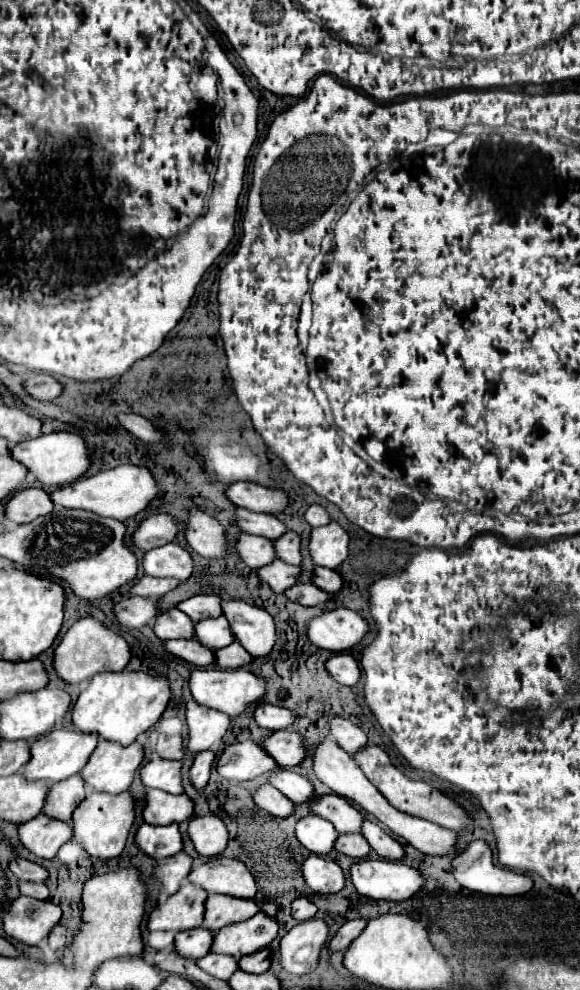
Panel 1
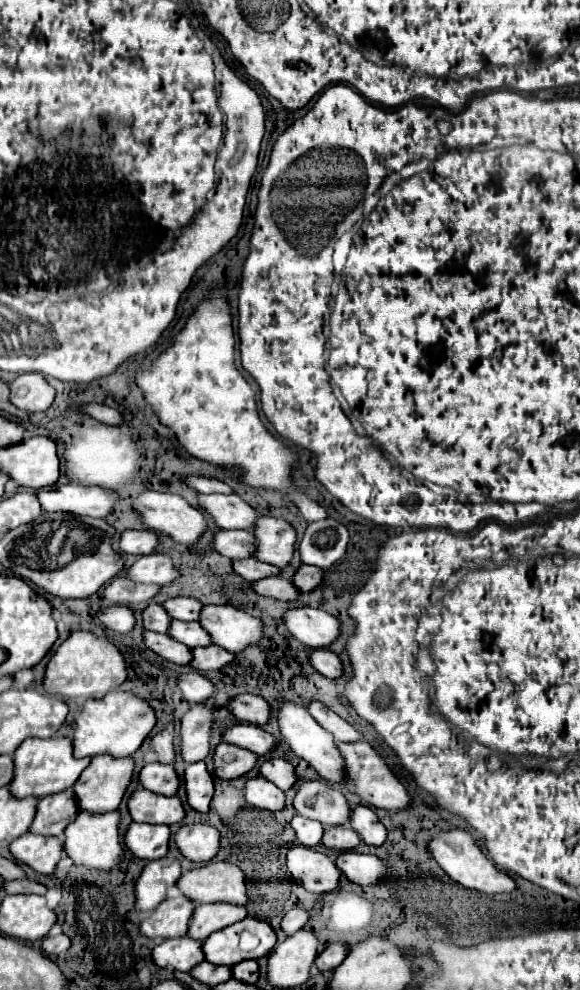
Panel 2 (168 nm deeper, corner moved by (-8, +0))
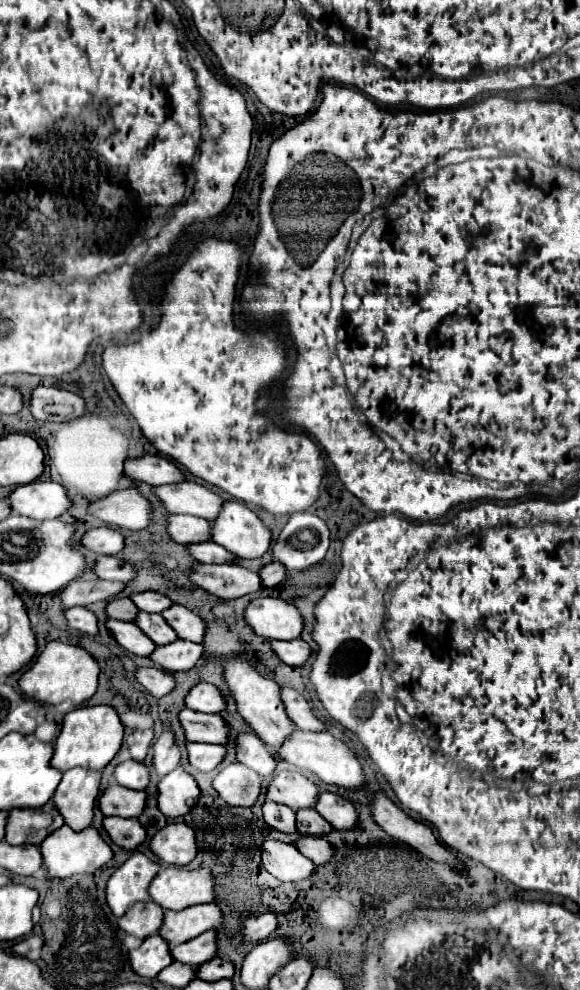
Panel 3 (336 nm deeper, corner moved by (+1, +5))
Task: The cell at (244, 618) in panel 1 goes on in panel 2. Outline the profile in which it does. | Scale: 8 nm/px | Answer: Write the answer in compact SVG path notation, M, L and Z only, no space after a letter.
M202 606L198 622L210 634L212 644L226 648L228 652L242 652L248 644L256 644L264 632L264 624L258 618L246 614L244 610L238 610L234 606Z

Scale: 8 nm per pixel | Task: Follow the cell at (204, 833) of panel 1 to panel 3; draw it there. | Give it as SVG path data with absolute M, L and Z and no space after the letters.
M185 821L167 823L151 839L151 851L165 863L187 865L197 855L197 833Z

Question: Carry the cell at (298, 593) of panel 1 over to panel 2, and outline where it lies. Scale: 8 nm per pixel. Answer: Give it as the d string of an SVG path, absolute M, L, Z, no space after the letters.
M276 576L250 582L248 588L250 588L252 592L260 594L260 596L270 596L270 598L278 598L278 600L296 600L298 594L300 594L290 580L276 578Z

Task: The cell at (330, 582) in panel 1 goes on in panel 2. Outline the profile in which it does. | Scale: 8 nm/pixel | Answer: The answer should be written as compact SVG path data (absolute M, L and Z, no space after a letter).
M300 564L300 568L296 570L296 574L294 574L294 578L292 578L292 584L294 584L300 592L310 592L310 590L316 588L322 580L324 580L324 572L322 572L320 568Z

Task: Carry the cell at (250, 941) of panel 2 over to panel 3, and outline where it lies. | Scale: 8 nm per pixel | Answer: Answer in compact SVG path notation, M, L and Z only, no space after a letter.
M205 931L199 937L173 947L173 959L181 963L201 965L217 955L217 931Z

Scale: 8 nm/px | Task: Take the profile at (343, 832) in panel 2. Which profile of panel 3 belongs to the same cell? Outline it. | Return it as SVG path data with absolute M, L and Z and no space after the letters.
M305 809L297 811L297 831L301 835L313 835L313 837L323 837L333 831L331 823L325 821L317 811Z

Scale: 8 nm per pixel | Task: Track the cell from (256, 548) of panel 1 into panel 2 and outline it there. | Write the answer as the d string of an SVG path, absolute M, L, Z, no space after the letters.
M218 530L214 550L230 560L242 560L254 554L254 536L250 530Z

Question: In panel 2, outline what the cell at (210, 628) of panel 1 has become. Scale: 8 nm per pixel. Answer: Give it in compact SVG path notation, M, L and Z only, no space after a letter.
M172 620L170 622L170 638L186 644L188 648L196 648L196 646L208 646L210 636L206 634L206 630L198 624L198 622L182 622L182 620Z

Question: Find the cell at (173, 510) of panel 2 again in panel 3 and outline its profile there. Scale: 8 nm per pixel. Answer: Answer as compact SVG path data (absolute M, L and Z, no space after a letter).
M135 487L113 491L105 499L91 503L89 511L115 527L121 529L145 529L153 525L153 505L151 501Z

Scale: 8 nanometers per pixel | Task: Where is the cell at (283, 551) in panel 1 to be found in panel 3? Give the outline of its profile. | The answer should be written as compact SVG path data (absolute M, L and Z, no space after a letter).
M227 501L217 521L213 521L213 541L223 545L227 551L235 553L241 559L257 559L271 549L271 529L257 517L253 509L249 509L241 501Z

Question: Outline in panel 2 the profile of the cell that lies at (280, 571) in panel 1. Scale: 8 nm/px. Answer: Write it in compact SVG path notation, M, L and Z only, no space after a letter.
M246 558L246 560L238 560L238 562L232 562L232 570L246 578L246 580L262 580L262 578L268 578L268 576L278 576L278 568L270 566L270 564L264 564L264 562L258 562L256 558Z

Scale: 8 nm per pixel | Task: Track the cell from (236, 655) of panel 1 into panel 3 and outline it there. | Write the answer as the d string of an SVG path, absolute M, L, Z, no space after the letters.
M173 641L169 645L157 647L151 659L165 671L189 671L203 657L203 647L191 641Z

